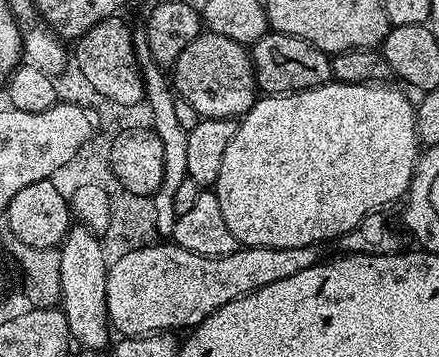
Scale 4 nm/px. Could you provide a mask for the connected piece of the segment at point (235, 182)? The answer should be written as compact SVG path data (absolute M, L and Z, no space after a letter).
M330 80L324 86L310 90L300 90L297 94L274 94L258 97L252 108L237 122L235 140L227 144L227 153L223 155L223 165L219 168L215 193L219 200L219 209L223 211L223 221L231 228L231 236L242 247L262 246L263 248L303 248L304 246L320 247L321 242L332 238L341 238L349 234L368 214L389 206L393 201L404 199L409 192L409 185L417 167L419 157L419 139L417 136L417 112L414 103L409 103L406 91L392 90L389 84L343 84Z

